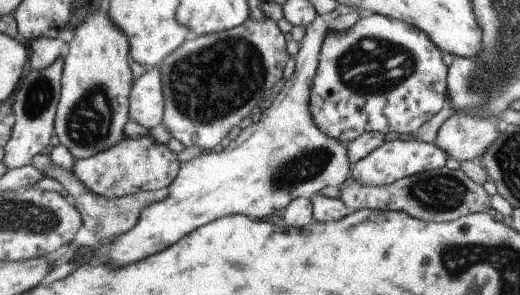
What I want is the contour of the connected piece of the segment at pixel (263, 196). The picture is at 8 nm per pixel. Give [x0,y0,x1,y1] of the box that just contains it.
[107,16,350,266]

